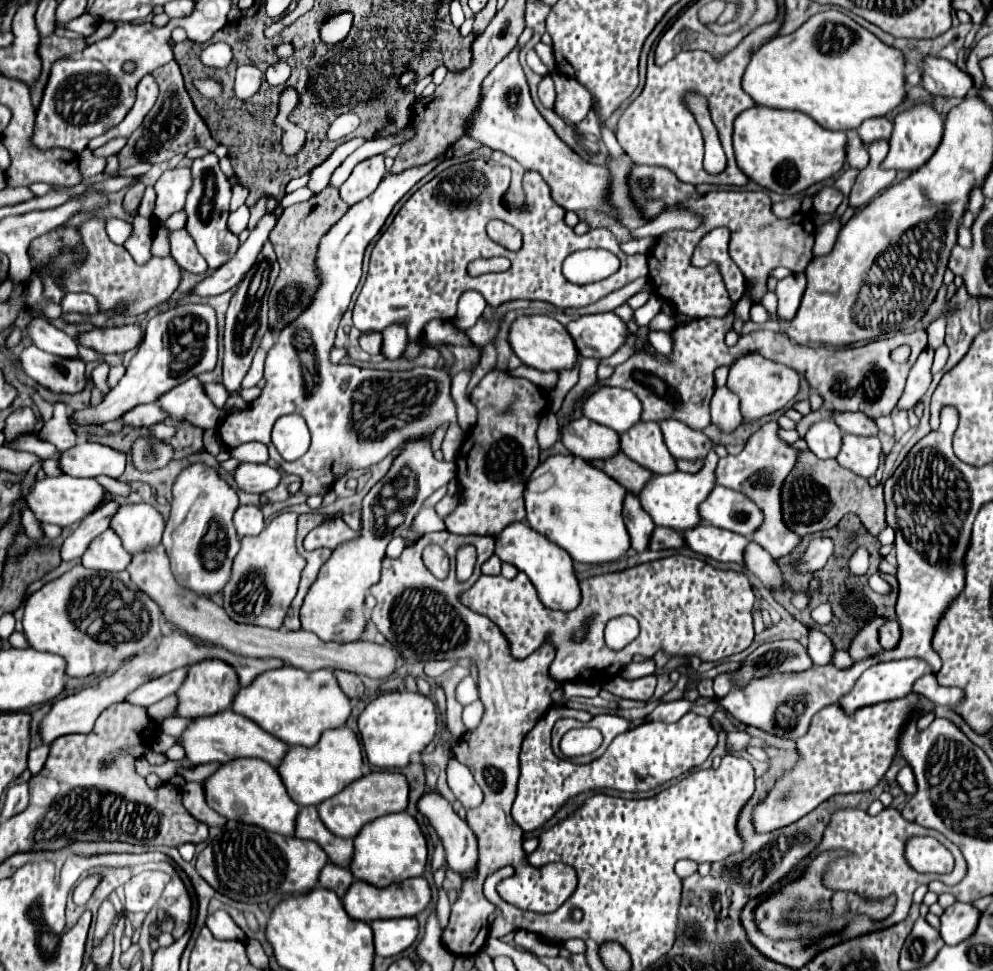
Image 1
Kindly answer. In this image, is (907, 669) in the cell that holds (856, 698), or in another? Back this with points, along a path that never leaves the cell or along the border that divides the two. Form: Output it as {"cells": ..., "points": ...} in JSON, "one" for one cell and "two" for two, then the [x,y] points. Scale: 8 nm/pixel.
{"cells":"one","points":[[884,690]]}

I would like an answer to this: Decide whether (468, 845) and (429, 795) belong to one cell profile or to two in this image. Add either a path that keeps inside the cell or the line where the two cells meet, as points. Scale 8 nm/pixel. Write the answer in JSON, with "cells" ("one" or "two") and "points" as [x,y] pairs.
{"cells":"one","points":[[470,837]]}

